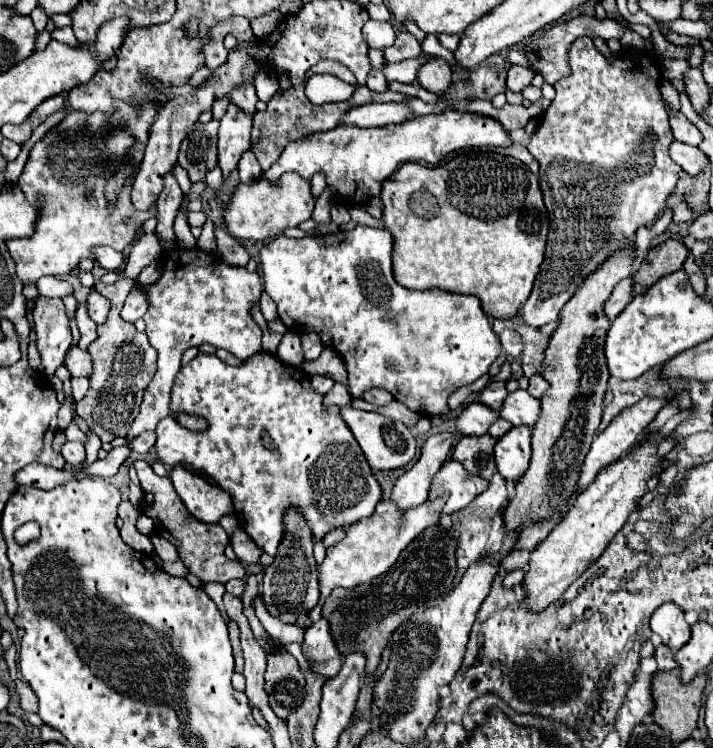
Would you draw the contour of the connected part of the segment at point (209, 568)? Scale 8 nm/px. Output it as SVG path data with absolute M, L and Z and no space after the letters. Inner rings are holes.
M137 460L133 466L137 470L137 476L139 476L139 482L141 482L141 488L143 488L143 500L139 504L141 512L145 516L153 518L155 534L169 540L177 548L179 558L185 562L189 572L195 574L203 584L209 584L209 582L227 584L233 578L245 578L245 568L241 564L231 562L223 554L225 546L229 544L227 532L219 524L205 524L205 522L197 520L197 518L193 518L187 512L181 498L177 496L169 476L165 476L165 478L157 476L145 460ZM179 540L181 540L181 546L179 546Z

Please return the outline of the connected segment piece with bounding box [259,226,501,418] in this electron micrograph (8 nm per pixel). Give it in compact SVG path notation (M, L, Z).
M355 226L351 232L335 232L335 234L327 234L327 236L305 236L305 238L301 238L301 240L297 240L297 238L289 238L289 236L285 236L285 234L281 234L281 236L277 236L277 238L273 238L267 246L263 246L261 250L259 250L259 260L261 260L261 268L263 268L263 280L265 280L265 292L273 298L273 302L277 304L277 312L279 312L279 318L281 318L281 322L289 328L289 330L295 330L295 332L317 332L319 336L321 336L321 342L325 344L325 346L329 346L329 348L333 348L333 350L337 350L341 356L343 356L343 360L345 360L345 368L347 368L347 384L351 386L349 388L349 394L353 396L353 398L361 398L361 394L365 392L365 390L371 390L371 388L383 388L383 390L389 390L393 396L395 396L395 400L397 402L403 402L409 410L413 410L413 412L417 412L417 414L427 414L427 416L445 416L445 414L449 414L451 412L451 408L449 408L449 404L447 404L447 400L449 400L449 396L455 392L455 390L459 390L461 386L467 386L467 384L471 384L471 382L475 382L479 376L483 376L483 374L487 374L489 372L489 368L491 368L491 364L497 360L497 356L499 356L499 352L501 352L501 342L499 342L499 338L497 338L497 334L493 332L493 328L491 328L491 322L489 322L489 318L485 316L485 312L481 310L481 304L479 304L479 300L475 298L475 296L455 296L455 294L449 294L449 292L441 292L441 290L425 290L425 292L417 292L417 290L407 290L407 288L403 288L401 284L397 284L397 280L393 278L393 272L391 272L391 248L393 246L393 236L387 232L387 230L383 230L383 228L371 228L371 226Z

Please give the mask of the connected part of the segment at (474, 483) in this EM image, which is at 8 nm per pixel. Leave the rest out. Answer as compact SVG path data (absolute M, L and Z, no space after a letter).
M449 460L435 474L433 484L431 484L431 492L429 492L429 500L441 496L443 492L449 492L449 498L447 498L443 512L453 514L453 512L465 508L475 496L485 492L487 484L489 482L485 478L469 474L465 470L465 466L461 466L461 462Z

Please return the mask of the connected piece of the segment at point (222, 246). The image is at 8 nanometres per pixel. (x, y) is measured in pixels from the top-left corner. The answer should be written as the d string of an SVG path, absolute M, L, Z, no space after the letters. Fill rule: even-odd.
M215 228L215 238L217 238L217 254L221 256L223 262L229 262L231 266L247 266L249 254L235 238L231 238L221 228Z

